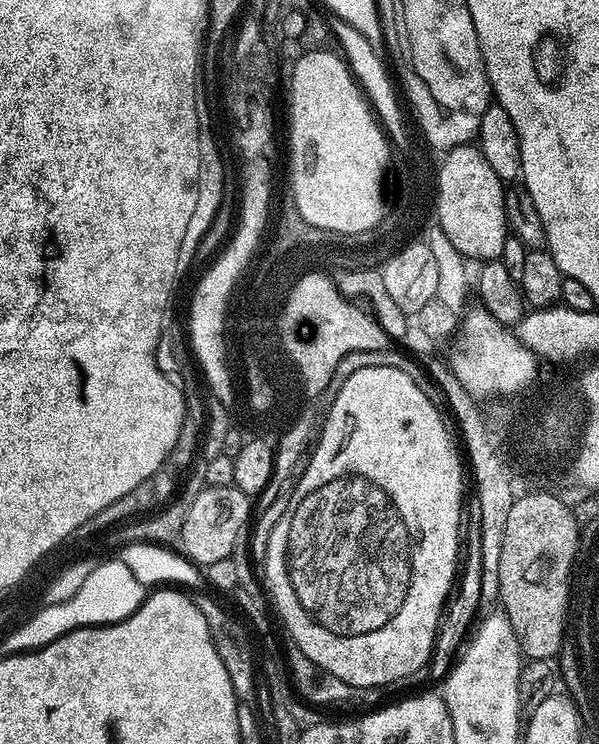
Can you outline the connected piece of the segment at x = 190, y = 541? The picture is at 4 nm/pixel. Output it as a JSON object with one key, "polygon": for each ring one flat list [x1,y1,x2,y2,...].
{"polygon":[[205,486,194,498,190,510,186,510,186,522,182,522,182,534,178,541,183,555,197,566,207,566,231,557,237,551,238,530,248,524,250,497,235,486,230,488,209,488]]}

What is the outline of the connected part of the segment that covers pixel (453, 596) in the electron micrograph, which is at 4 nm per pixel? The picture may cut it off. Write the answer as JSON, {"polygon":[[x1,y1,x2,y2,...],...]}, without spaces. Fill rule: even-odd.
{"polygon":[[475,498,465,499,458,514,458,571,456,582,448,593,448,600,440,614,440,621,436,627,436,637,432,643,432,658,427,665,426,672,436,679,443,681,448,675,462,645,469,639,474,625,477,623,476,611,481,611,480,593,482,587,482,506]]}

